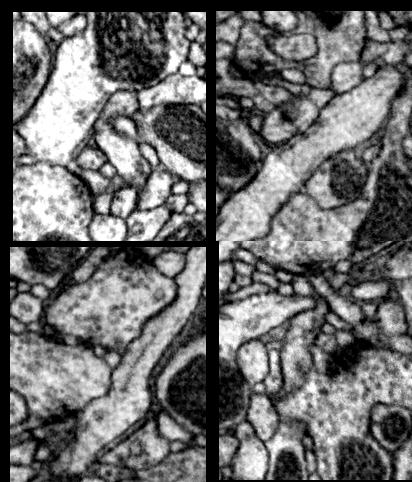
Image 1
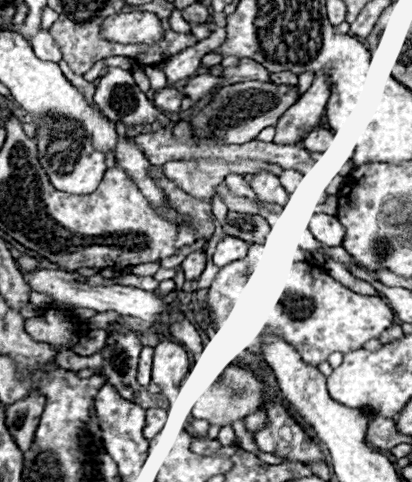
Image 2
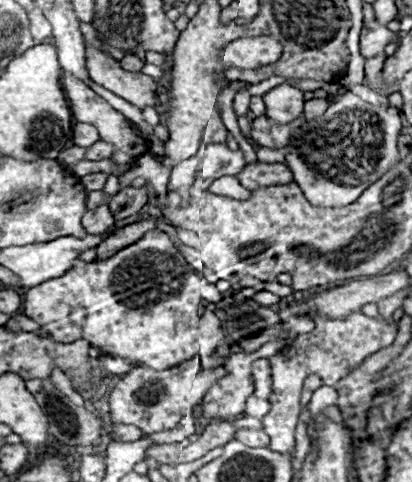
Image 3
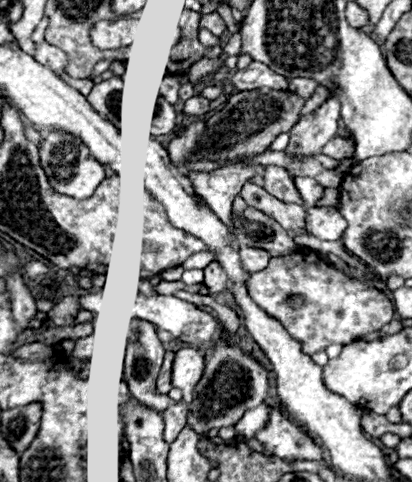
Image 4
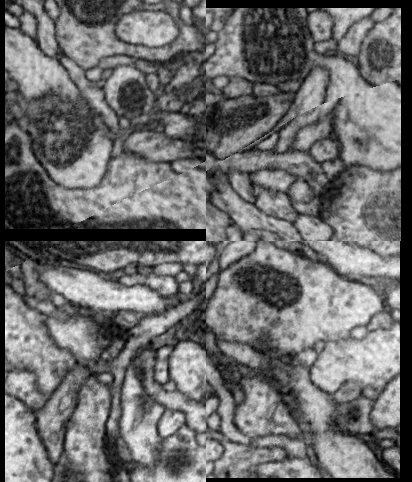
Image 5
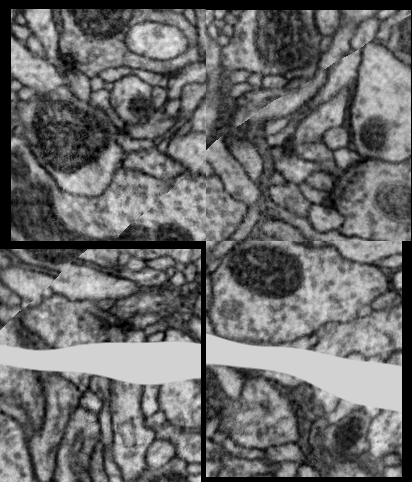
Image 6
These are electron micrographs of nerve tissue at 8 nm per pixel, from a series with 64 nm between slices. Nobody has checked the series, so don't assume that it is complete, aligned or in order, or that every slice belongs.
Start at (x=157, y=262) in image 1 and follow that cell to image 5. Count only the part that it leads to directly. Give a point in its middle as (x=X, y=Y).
(x=243, y=247)

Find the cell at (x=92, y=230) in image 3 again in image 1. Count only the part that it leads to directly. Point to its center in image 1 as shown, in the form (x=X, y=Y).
(x=107, y=232)

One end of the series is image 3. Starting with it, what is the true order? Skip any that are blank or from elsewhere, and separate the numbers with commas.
3, 6, 5, 2, 4, 1

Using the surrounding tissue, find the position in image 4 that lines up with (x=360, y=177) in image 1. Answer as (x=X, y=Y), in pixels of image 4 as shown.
(x=51, y=166)

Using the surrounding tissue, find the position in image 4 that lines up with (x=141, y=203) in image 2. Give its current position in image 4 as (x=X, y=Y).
(x=162, y=210)

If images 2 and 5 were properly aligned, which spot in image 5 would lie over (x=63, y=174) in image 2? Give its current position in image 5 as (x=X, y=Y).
(x=65, y=168)

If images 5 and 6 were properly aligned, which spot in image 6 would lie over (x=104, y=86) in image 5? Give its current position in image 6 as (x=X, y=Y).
(x=111, y=96)

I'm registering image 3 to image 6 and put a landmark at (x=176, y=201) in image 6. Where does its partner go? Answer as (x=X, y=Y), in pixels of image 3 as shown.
(x=254, y=219)

